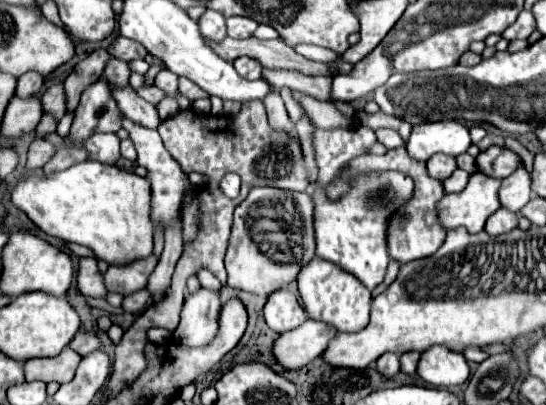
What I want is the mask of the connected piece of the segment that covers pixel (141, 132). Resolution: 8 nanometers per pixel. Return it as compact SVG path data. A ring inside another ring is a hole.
M122 118L122 128L128 132L128 138L134 142L138 152L138 164L148 170L148 180L152 184L152 222L160 220L164 228L172 222L178 208L184 202L184 174L178 166L178 162L168 154L168 150L162 144L162 138L156 130L148 130L142 124L130 122L128 118Z

